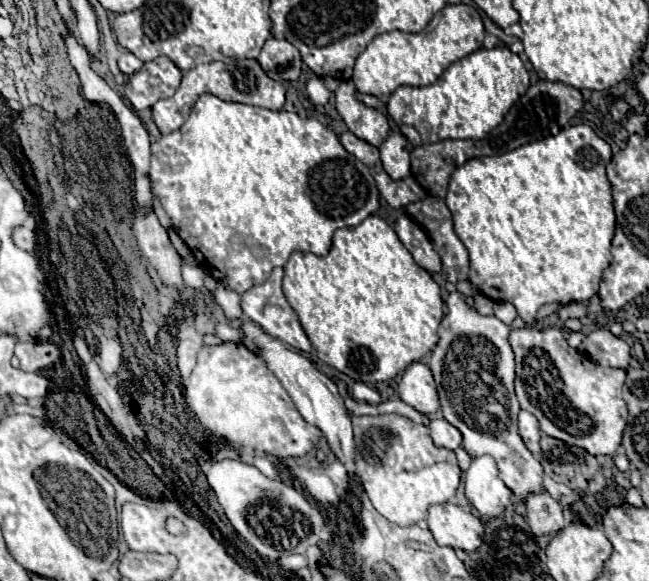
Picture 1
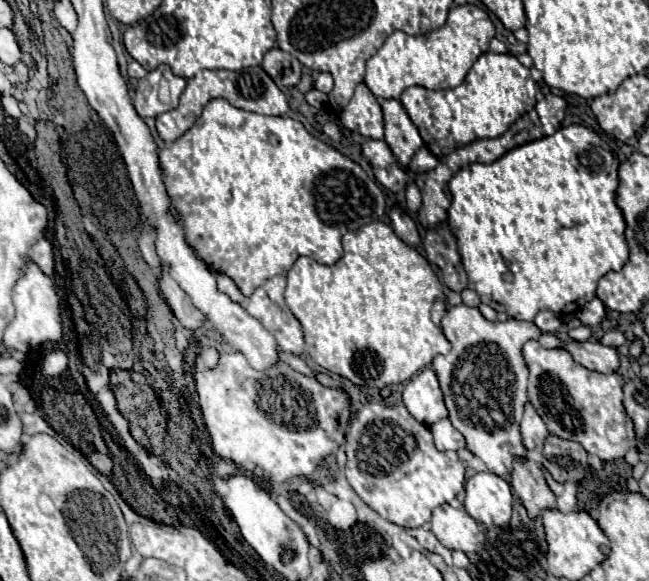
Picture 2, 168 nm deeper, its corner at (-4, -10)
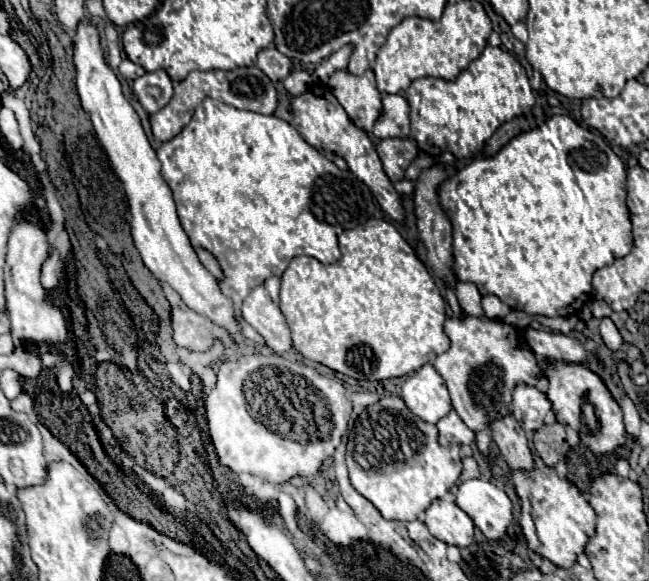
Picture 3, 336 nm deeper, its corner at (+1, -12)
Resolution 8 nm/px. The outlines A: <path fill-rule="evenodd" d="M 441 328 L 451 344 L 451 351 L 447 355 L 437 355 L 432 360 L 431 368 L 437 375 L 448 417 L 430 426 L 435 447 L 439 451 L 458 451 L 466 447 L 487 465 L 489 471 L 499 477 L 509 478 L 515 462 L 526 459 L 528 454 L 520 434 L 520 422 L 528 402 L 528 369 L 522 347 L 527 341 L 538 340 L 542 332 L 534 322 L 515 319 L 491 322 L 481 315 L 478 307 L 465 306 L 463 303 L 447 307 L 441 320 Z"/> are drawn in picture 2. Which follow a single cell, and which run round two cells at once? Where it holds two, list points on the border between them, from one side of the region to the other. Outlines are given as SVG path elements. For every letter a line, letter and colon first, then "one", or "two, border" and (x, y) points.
A: two, border (448, 416), (452, 425), (463, 436), (466, 446)

